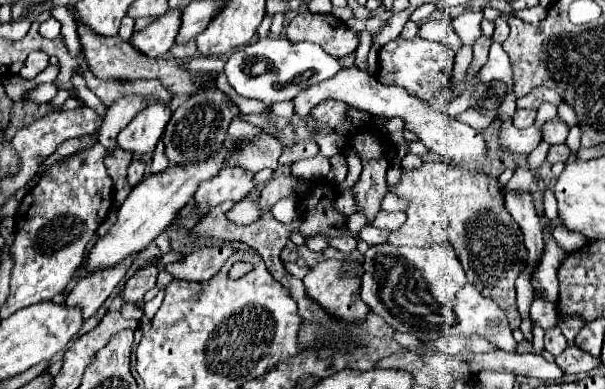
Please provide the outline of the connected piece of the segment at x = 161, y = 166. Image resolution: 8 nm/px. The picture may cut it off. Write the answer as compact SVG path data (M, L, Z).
M161 139L156 145L156 150L152 153L150 172L152 172L152 174L160 174L160 172L164 172L168 166L170 166L170 162L168 162L168 158L164 156L164 144L162 144Z

